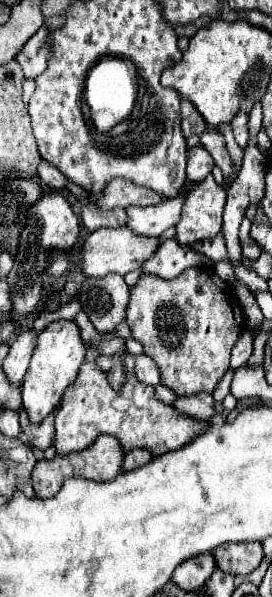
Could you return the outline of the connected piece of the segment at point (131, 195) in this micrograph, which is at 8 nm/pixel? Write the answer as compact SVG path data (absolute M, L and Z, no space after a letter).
M116 178L104 188L96 206L110 210L110 208L128 208L128 206L152 206L158 204L160 200L164 200L164 196L160 196L158 192Z

